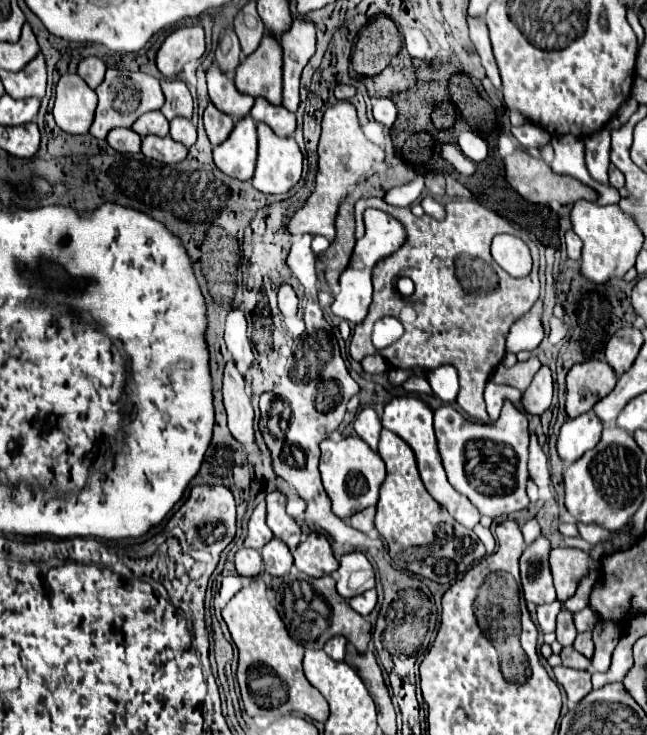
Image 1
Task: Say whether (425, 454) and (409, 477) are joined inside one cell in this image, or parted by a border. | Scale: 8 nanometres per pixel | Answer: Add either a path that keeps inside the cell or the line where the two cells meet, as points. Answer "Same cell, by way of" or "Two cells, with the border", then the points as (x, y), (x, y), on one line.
Two cells, with the border (383, 428), (392, 431), (392, 433), (401, 437), (410, 445), (415, 453), (420, 477), (426, 489), (450, 514)

